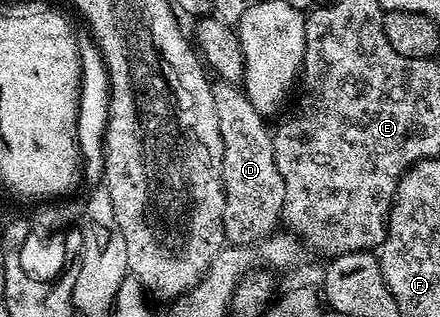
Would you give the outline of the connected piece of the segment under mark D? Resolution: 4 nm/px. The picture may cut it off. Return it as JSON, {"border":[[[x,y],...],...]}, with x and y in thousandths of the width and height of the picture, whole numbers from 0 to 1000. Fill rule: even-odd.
{"border":[[[489,259],[484,331],[509,464],[505,580],[511,647],[505,707],[511,748],[525,776],[586,767],[630,726],[645,640],[645,571],[627,533],[620,429],[600,394],[602,372],[559,312],[557,290],[543,271]]]}

